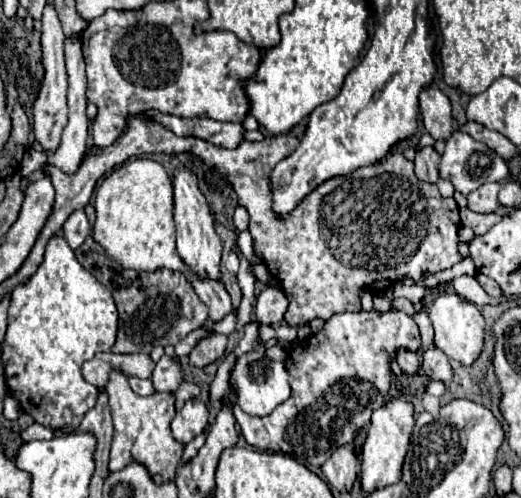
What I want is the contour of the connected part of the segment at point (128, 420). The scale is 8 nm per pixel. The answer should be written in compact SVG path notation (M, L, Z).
M120 370L110 372L110 382L106 386L106 394L110 398L110 410L114 420L114 442L110 448L110 470L122 470L126 464L138 460L146 464L148 472L152 474L154 482L174 480L176 468L182 460L184 444L176 442L170 432L170 422L176 414L176 398L174 394L160 394L154 392L152 396L138 396L132 392L128 384L128 376Z

